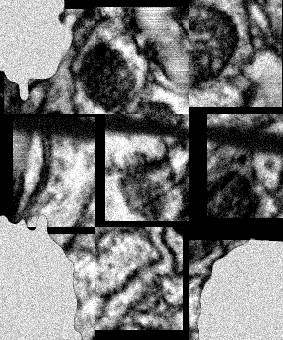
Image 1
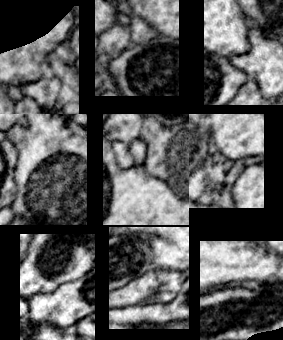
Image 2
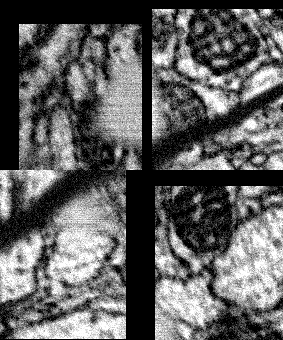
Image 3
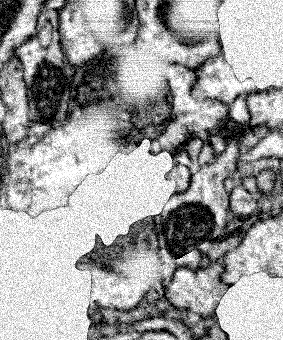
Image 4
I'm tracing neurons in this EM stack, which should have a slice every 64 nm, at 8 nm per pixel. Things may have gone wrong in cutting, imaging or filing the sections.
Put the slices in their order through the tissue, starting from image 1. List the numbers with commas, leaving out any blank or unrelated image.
1, 2, 3, 4

